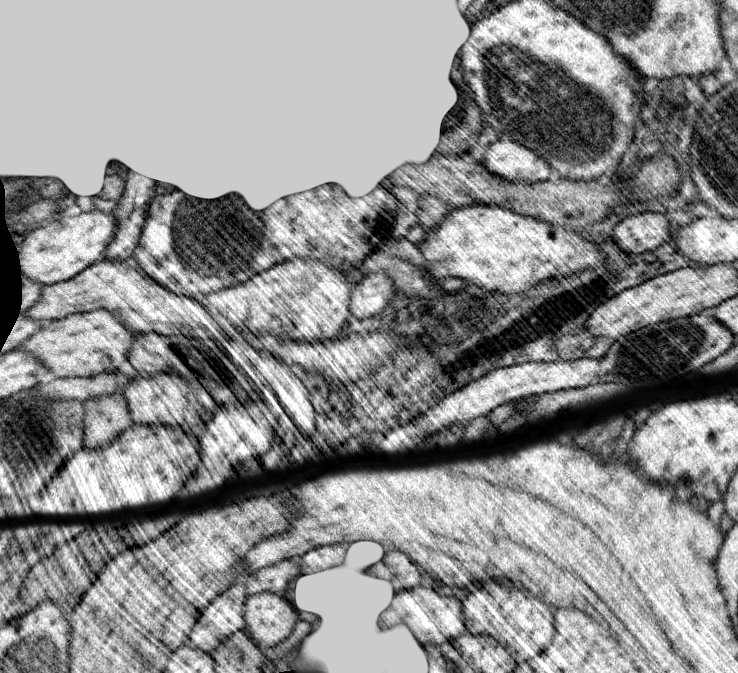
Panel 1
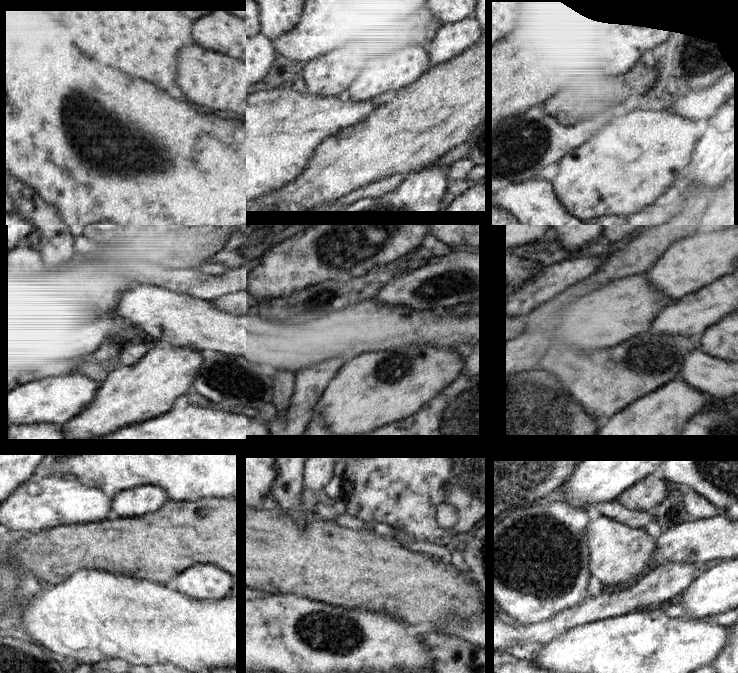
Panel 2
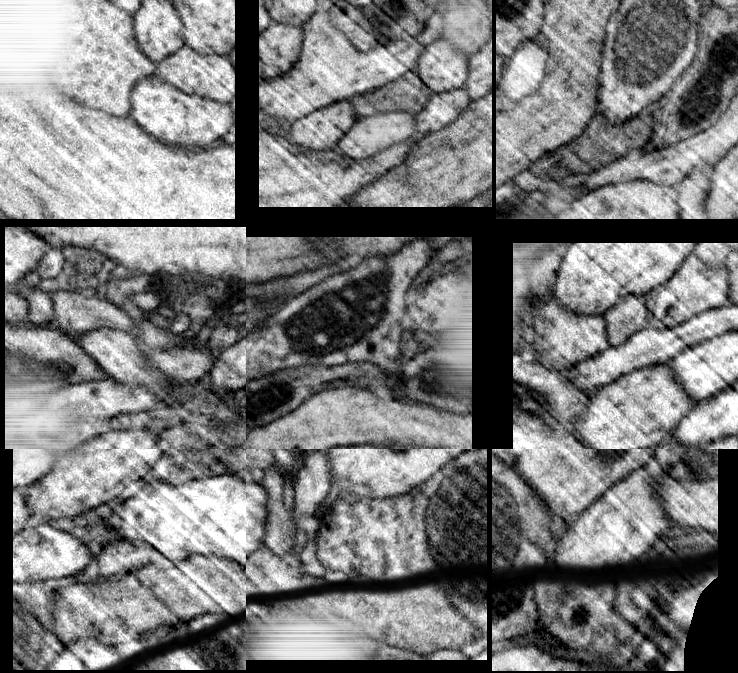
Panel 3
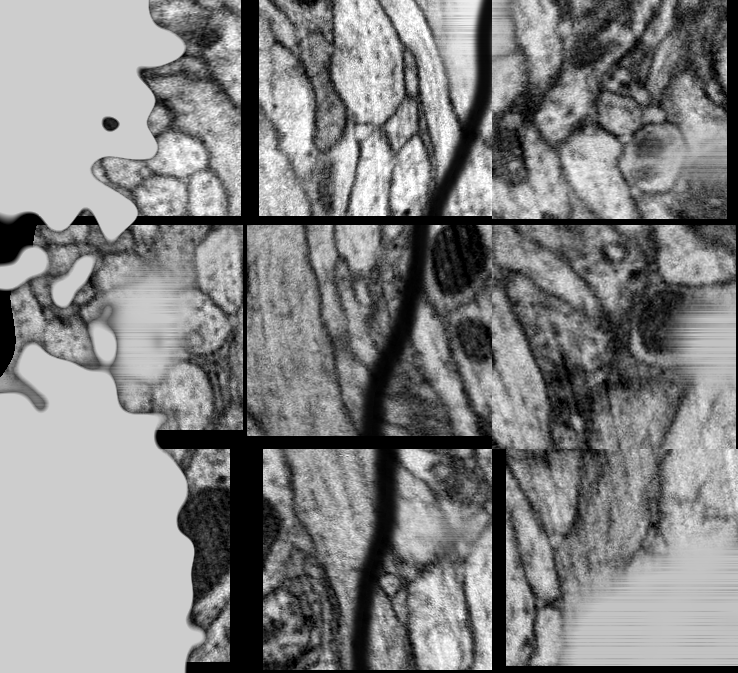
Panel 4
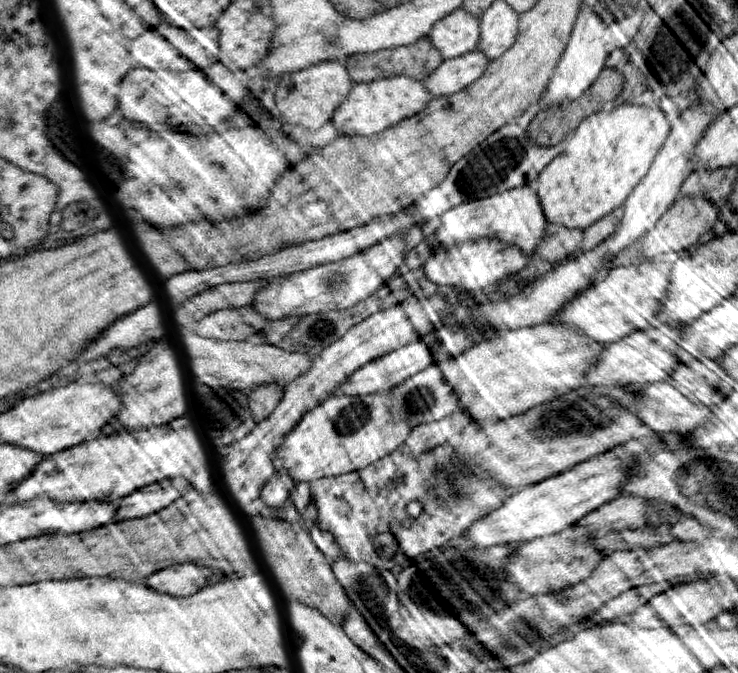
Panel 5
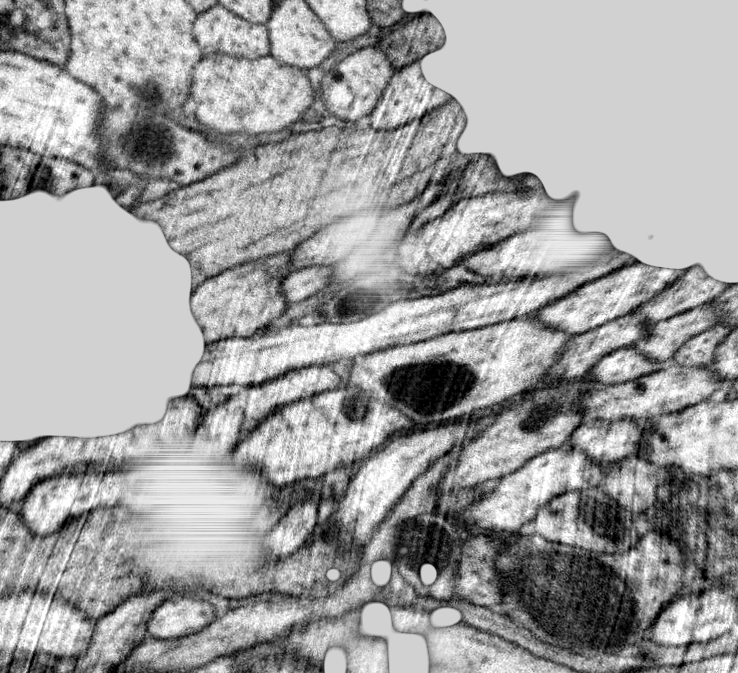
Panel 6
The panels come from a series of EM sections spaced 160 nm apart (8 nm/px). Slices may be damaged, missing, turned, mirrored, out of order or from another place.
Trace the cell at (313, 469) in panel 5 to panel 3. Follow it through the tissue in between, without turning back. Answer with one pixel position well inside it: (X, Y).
(378, 458)

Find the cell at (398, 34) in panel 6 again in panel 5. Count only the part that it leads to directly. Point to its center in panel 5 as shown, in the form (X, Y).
(417, 63)

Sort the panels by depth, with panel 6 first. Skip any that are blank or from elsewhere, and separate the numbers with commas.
6, 4, 5, 2, 3, 1

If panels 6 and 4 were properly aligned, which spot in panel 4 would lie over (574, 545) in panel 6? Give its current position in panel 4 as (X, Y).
(672, 180)

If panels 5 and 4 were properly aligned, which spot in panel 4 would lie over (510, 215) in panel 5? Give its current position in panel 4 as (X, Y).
(374, 164)

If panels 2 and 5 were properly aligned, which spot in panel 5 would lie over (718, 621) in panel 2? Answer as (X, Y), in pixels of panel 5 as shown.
(692, 632)

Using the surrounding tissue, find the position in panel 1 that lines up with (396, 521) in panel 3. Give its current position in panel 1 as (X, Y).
(298, 221)

